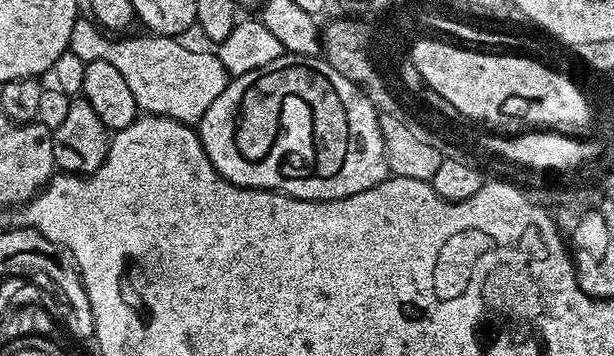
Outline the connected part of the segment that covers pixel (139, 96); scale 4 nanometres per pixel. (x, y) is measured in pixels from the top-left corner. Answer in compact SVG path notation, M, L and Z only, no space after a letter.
M79 20L75 28L71 28L71 40L69 50L79 56L79 60L84 62L94 62L95 60L107 60L107 64L112 64L123 76L127 88L131 88L131 96L135 96L135 104L138 111L154 118L170 118L176 122L186 124L200 123L201 118L211 108L211 104L219 97L219 92L223 92L225 85L231 81L228 71L220 62L218 55L204 54L201 50L192 50L189 46L184 46L177 38L163 38L160 36L144 36L145 38L123 38L127 36L110 36L102 32L92 21L85 22Z

